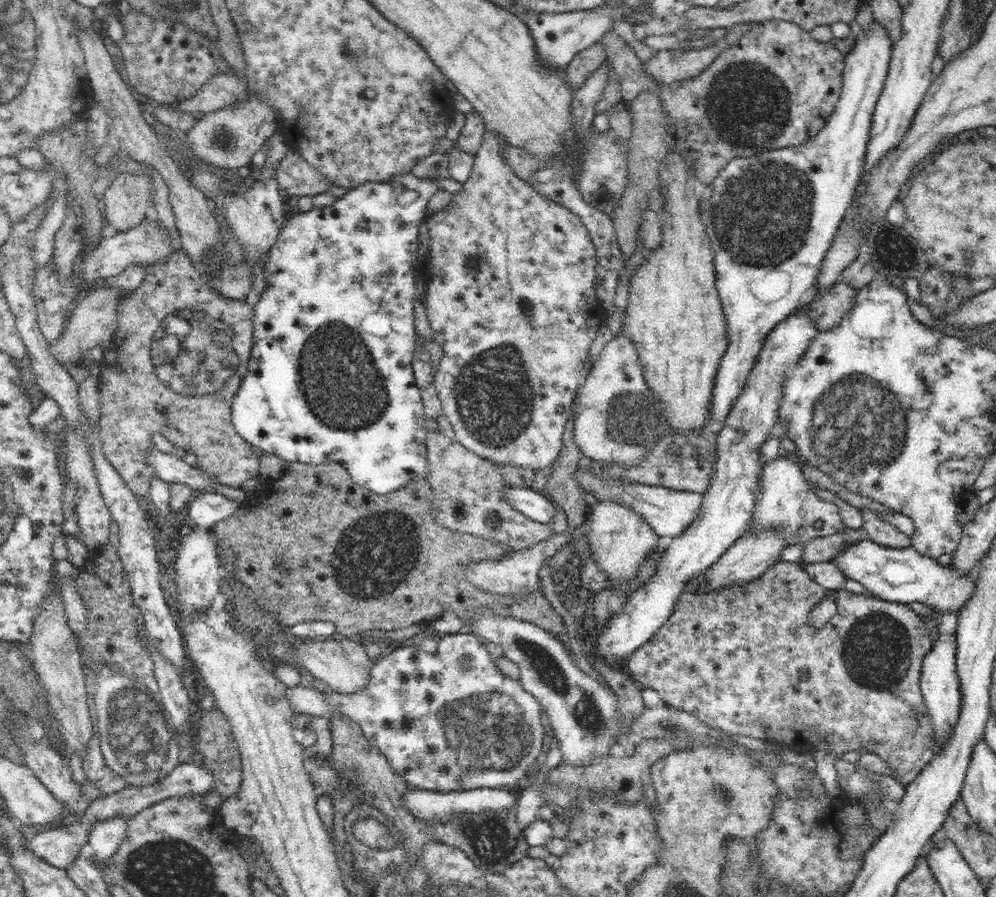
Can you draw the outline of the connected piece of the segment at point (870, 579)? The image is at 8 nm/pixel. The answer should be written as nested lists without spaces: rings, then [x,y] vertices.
[[[870,538],[854,546],[846,546],[836,558],[842,562],[842,570],[846,572],[848,578],[858,580],[868,592],[880,596],[886,602],[898,602],[906,606],[918,602],[932,610],[936,608],[938,614],[956,614],[956,616],[972,598],[980,572],[978,564],[968,572],[958,572],[952,568],[952,564],[944,566],[936,558],[922,556],[920,552],[916,552],[914,546],[890,548],[876,544]]]

